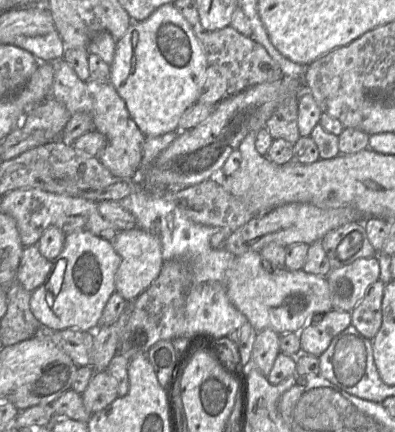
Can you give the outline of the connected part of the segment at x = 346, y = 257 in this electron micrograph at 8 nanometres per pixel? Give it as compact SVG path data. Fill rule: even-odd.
M361 222L338 227L328 232L320 241L332 269L348 265L359 258L377 255Z

